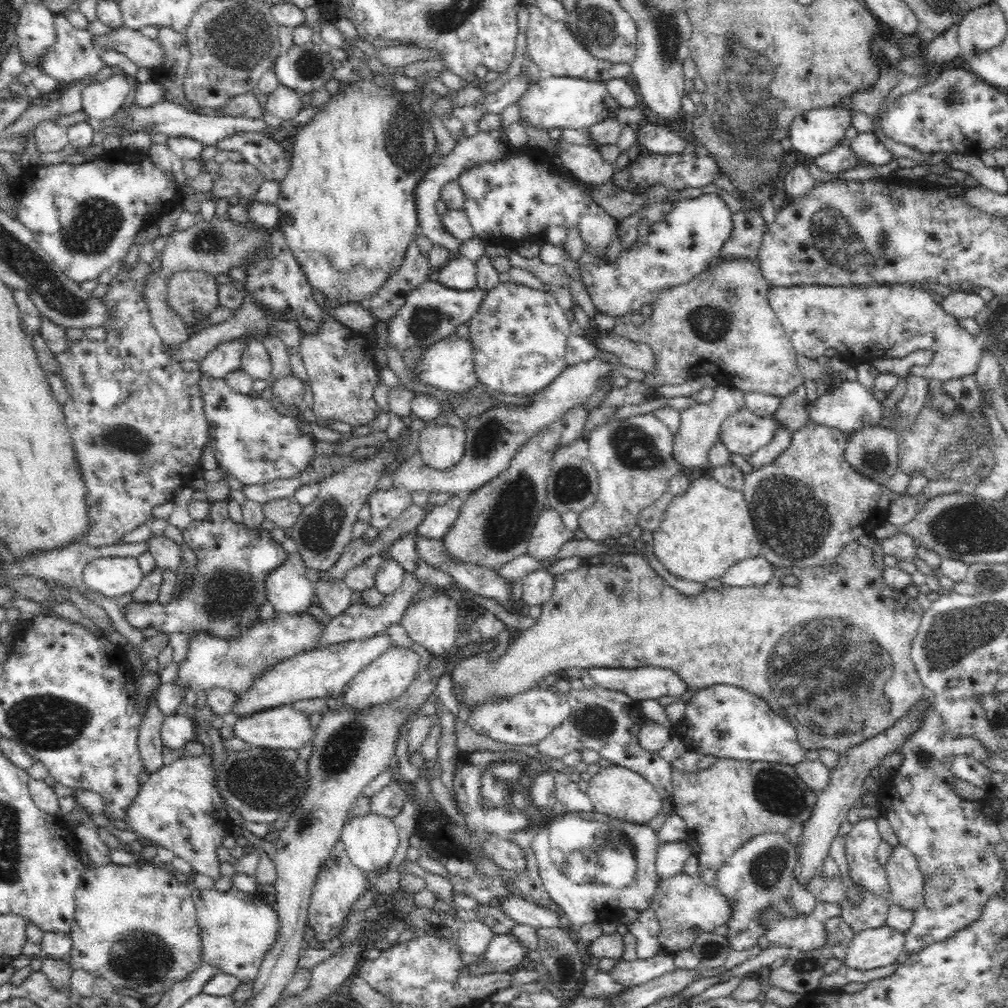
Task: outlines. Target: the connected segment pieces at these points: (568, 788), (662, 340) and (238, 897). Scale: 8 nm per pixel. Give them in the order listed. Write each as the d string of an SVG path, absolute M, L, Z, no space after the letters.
M551 766L545 769L553 775L555 780L555 802L553 816L564 815L566 812L593 812L593 804L587 793L580 791L578 785L568 778L568 773L560 773Z
M743 256L719 258L686 284L662 288L654 296L652 314L645 317L644 323L639 326L621 324L620 317L616 317L612 331L634 342L650 345L654 355L654 370L647 374L643 382L651 387L684 384L690 377L706 372L733 376L730 382L744 392L763 392L782 398L803 383L803 374L798 366L798 354L793 342L770 306L770 289L756 259Z
M231 888L226 892L215 889L192 889L200 937L202 937L202 961L220 973L238 978L241 983L254 981L280 932L280 918L276 906L271 906L258 893L246 894Z

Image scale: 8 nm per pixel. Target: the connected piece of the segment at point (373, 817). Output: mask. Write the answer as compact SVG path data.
M372 813L346 820L340 840L345 844L347 855L352 863L369 875L373 875L390 863L399 844L398 829L391 818Z

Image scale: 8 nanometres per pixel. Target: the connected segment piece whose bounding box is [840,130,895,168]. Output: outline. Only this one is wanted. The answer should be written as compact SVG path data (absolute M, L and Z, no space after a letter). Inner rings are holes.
M875 131L858 132L850 140L843 139L840 143L846 143L854 155L867 160L869 164L876 166L890 167L894 165L894 158L891 152L885 147L885 144L878 139Z

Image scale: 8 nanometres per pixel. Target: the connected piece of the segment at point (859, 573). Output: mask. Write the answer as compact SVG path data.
M638 538L632 540L632 546L640 551L641 554L599 553L582 558L583 562L576 570L562 572L562 574L555 576L552 596L548 602L541 606L540 616L530 628L523 630L520 636L508 644L504 654L494 658L490 656L490 652L480 652L460 660L450 673L452 695L455 696L459 705L462 703L470 710L474 710L474 708L480 708L484 704L500 702L504 698L508 700L508 698L512 698L512 696L516 696L515 694L520 694L522 691L544 686L547 676L567 668L581 670L591 669L592 667L622 667L628 669L640 666L658 667L674 671L686 683L686 690L682 692L680 698L664 696L657 699L658 703L665 708L674 702L690 703L694 693L707 686L722 684L741 686L765 700L768 707L774 710L774 713L785 718L786 722L790 723L790 726L795 726L797 739L805 749L814 751L819 748L828 748L834 750L840 756L845 755L849 748L858 746L860 743L874 738L877 734L883 734L889 726L906 716L922 696L928 698L931 696L930 691L920 681L910 656L911 646L923 617L922 608L916 600L908 597L903 591L896 590L884 583L883 571L874 567L875 558L873 558L872 549L865 548L858 541L850 542L849 545L846 545L842 549L840 558L828 568L814 568L814 570L805 571L798 566L792 567L790 574L798 578L798 586L791 587L778 582L778 574L776 574L776 568L774 568L774 576L765 585L751 587L722 585L718 589L706 588L705 591L695 597L682 595L654 571L647 559L648 555L645 553L653 552L652 542L646 542Z

